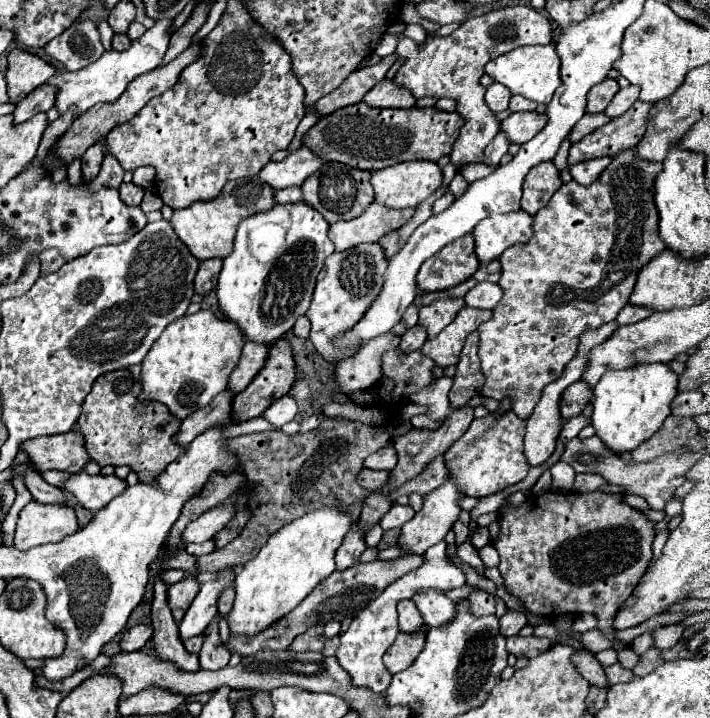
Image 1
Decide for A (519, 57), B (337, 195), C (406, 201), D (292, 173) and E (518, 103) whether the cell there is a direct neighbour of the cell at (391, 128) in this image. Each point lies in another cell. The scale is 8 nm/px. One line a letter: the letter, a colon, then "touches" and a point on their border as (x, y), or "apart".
A: apart
B: touches (348, 165)
C: touches (405, 161)
D: touches (313, 152)
E: apart

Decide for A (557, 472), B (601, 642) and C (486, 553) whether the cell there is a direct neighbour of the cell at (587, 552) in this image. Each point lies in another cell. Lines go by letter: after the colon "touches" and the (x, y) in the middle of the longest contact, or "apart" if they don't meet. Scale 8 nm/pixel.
A: touches (562, 491)
B: touches (605, 636)
C: touches (498, 553)

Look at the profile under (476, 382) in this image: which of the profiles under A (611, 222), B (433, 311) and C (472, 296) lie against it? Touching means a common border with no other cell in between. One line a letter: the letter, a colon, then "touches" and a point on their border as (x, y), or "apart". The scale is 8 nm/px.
A: touches (479, 361)
B: apart
C: apart

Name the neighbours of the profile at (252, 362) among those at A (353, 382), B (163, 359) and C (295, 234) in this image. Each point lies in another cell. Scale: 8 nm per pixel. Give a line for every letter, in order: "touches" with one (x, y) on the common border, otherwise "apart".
A: apart
B: touches (236, 364)
C: touches (256, 342)

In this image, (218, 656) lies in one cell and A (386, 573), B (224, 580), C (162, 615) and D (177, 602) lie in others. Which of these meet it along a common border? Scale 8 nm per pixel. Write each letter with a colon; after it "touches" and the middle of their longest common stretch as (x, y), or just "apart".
A: touches (225, 648)
B: touches (209, 623)
C: touches (198, 660)
D: apart

